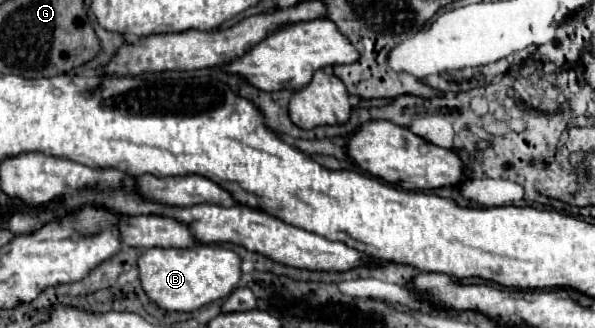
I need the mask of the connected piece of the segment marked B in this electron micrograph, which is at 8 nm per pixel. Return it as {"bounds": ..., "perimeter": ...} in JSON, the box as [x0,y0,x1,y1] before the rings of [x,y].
{"bounds":[139,244,241,312],"perimeter":[[[195,244],[191,248],[149,248],[145,250],[139,260],[139,278],[145,294],[163,310],[173,310],[173,312],[195,312],[215,300],[227,298],[239,278],[241,278],[241,258],[223,246],[213,246],[213,244]]]}

